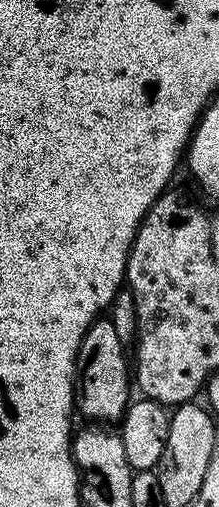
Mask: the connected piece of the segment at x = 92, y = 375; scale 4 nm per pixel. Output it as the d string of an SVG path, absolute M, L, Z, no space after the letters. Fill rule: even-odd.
M98 319L85 333L77 352L77 371L73 379L75 409L90 417L93 423L117 423L131 404L131 361L125 358L127 349L119 341L118 332L109 319Z

